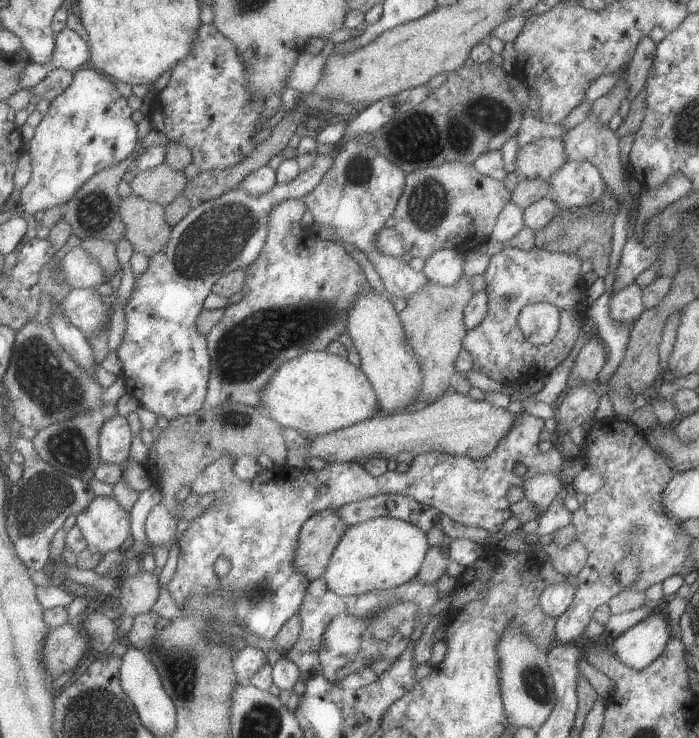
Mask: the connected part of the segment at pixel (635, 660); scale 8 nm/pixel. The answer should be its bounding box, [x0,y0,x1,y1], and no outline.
[611,613,671,670]

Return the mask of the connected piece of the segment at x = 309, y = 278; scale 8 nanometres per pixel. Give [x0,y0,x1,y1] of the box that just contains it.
[205,198,371,410]

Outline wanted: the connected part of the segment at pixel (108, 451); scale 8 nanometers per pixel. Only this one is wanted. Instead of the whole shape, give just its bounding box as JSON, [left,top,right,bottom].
[100,414,135,466]

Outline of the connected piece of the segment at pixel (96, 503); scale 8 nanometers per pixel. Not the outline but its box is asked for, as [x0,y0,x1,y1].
[77,496,131,555]

